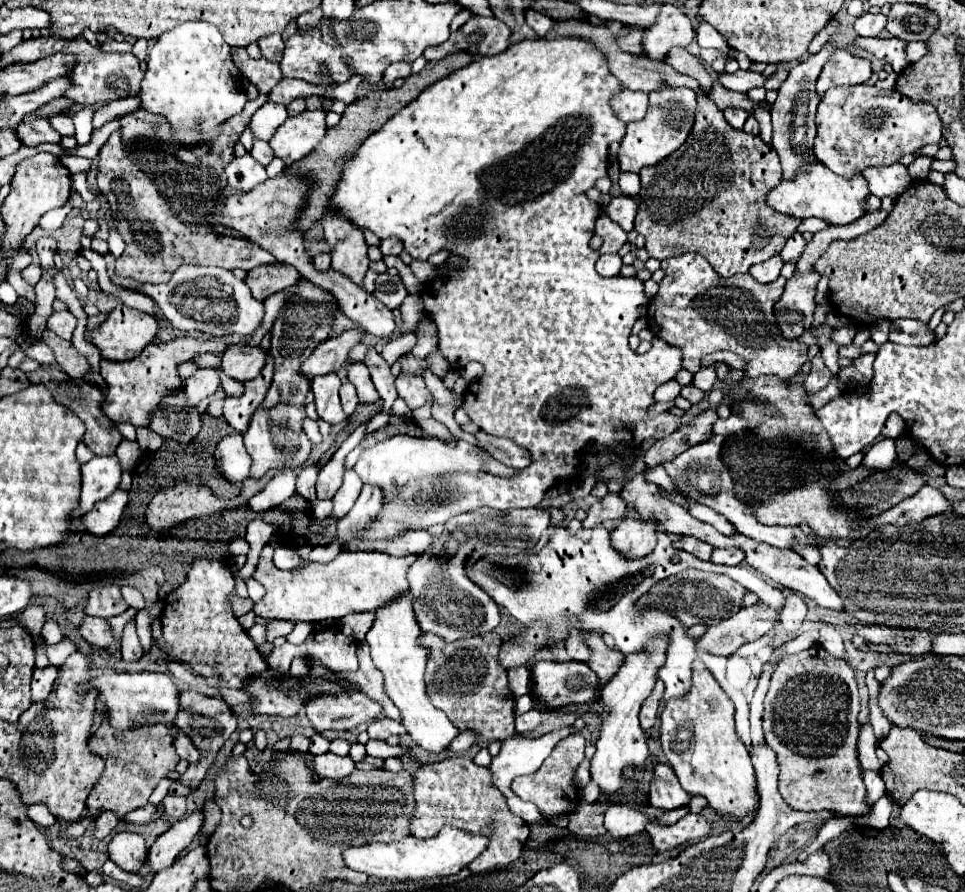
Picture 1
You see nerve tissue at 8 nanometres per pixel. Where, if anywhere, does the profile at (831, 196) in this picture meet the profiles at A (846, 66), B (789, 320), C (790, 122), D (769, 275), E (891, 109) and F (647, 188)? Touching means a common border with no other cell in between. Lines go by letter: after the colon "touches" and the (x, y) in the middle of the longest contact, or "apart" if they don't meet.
A: apart
B: touches (850, 223)
C: touches (800, 171)
D: apart
E: touches (835, 172)
F: touches (778, 210)

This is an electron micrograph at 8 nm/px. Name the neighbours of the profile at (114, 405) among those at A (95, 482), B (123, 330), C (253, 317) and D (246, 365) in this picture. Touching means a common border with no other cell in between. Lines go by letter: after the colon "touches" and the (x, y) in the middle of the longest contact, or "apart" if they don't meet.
A: apart
B: touches (127, 360)
C: touches (237, 334)
D: touches (237, 344)

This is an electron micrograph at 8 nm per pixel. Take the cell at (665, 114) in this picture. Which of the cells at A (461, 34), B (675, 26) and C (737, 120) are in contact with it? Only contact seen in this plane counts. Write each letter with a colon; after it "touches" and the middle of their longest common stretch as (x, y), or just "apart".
A: apart
B: apart
C: apart

